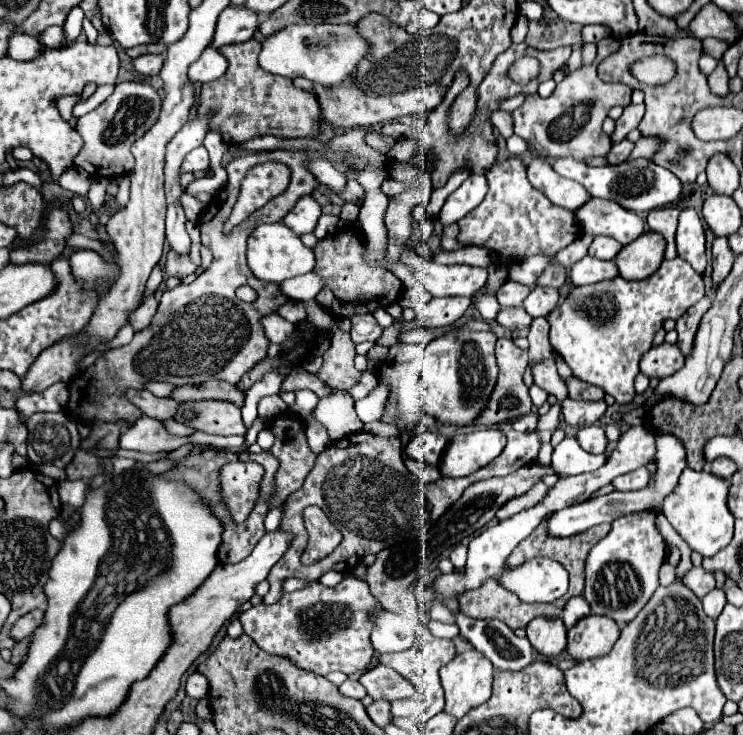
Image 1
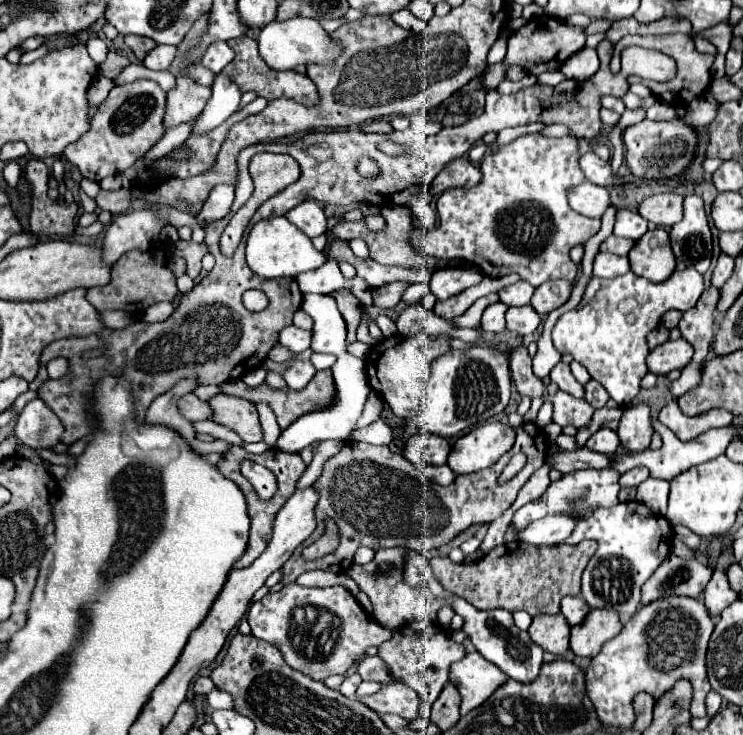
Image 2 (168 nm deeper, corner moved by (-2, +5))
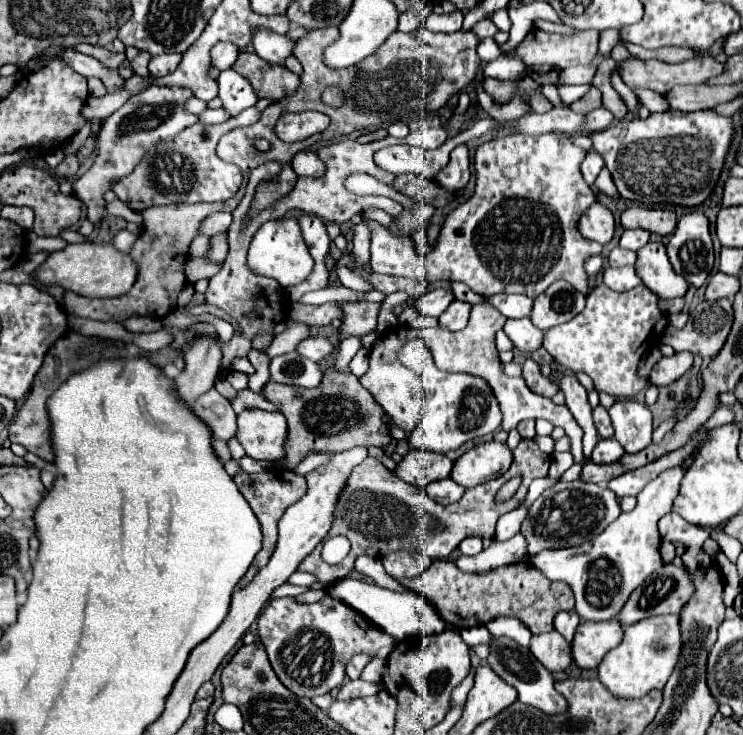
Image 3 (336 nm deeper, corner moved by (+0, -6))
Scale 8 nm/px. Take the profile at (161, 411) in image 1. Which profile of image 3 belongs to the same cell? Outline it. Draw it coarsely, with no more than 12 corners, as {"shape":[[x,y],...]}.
{"shape":[[215,386],[193,403],[211,427],[213,439],[227,441],[237,431],[231,403]]}

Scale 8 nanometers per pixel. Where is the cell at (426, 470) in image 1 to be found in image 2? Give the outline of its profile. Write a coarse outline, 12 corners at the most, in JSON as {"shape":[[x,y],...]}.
{"shape":[[447,464],[415,466],[425,478],[447,486],[455,480]]}

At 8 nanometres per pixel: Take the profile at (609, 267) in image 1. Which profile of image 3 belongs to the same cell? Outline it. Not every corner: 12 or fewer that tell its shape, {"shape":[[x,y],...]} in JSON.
{"shape":[[607,267],[603,283],[613,291],[641,285],[633,267]]}

